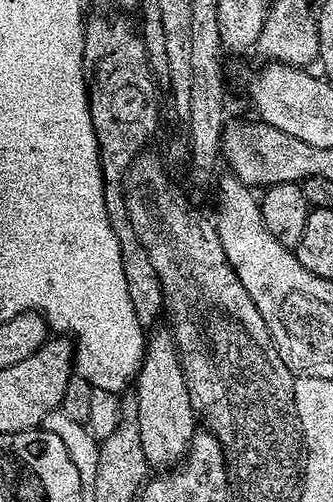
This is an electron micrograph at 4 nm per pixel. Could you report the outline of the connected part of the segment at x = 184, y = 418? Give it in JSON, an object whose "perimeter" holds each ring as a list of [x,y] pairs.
{"perimeter":[[[155,330],[154,336],[144,343],[142,365],[138,369],[136,402],[138,404],[138,428],[140,441],[144,449],[147,464],[154,469],[170,469],[186,458],[190,442],[196,430],[196,412],[182,368],[182,356],[174,344],[173,334],[169,330]]]}

